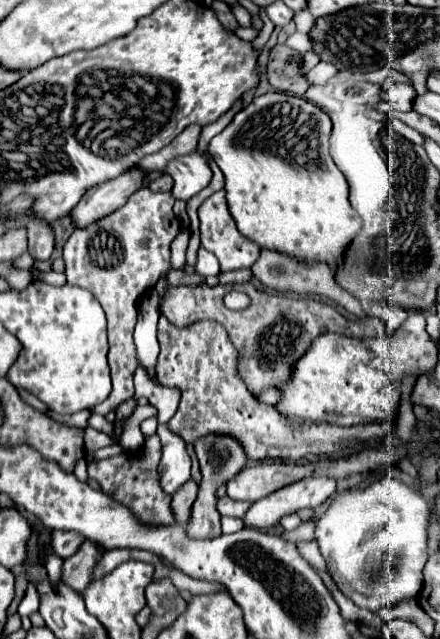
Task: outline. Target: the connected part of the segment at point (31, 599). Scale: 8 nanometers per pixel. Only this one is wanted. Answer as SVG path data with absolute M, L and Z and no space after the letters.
M28 585L28 589L26 589L26 595L24 595L24 599L22 599L22 603L20 603L20 607L18 607L18 615L26 621L28 619L28 615L32 613L32 611L38 611L38 595L36 595L36 591L32 589L32 585Z

